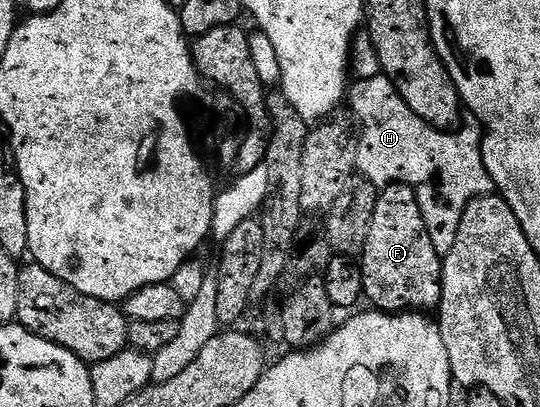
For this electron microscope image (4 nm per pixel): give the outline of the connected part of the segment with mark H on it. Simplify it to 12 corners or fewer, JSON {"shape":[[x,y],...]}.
{"shape":[[384,76],[357,80],[356,171],[416,195],[443,258],[496,191],[475,120],[423,122]]}

